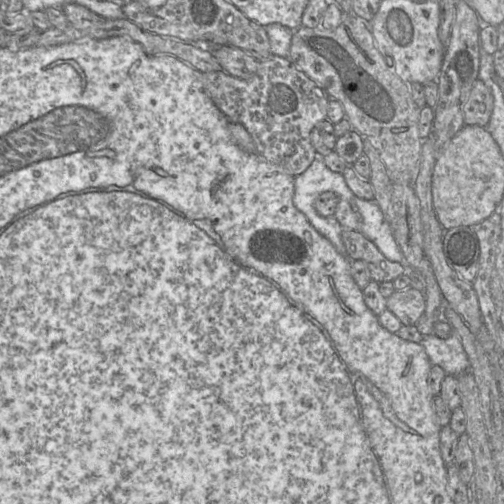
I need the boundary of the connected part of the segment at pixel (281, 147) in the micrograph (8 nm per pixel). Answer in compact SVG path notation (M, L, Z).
M272 55L259 62L257 72L246 80L220 70L202 73L202 82L216 107L230 122L239 123L246 128L255 144L255 151L268 162L282 167L295 177L303 173L318 156L311 143L310 133L318 122L327 118L330 97L288 58Z

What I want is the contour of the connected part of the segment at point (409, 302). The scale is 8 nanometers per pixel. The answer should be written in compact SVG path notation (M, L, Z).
M408 287L395 290L387 298L386 304L402 325L413 326L425 313L426 299L421 291Z

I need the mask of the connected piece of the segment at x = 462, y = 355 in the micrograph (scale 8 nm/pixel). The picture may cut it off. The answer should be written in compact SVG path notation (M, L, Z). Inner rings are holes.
M453 328L447 339L441 339L434 334L424 335L420 343L432 366L440 366L447 375L458 376L470 372L468 356L457 331Z

